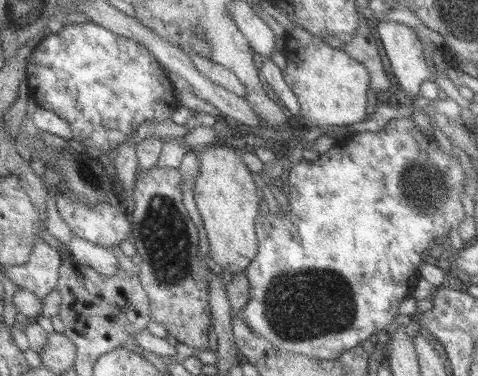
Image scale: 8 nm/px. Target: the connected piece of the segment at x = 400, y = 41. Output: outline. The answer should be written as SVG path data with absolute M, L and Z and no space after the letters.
M383 20L375 26L375 30L381 42L381 48L389 61L395 84L405 96L416 98L419 85L423 80L437 79L435 66L432 74L423 59L422 50L429 45L421 45L411 27L397 22Z

